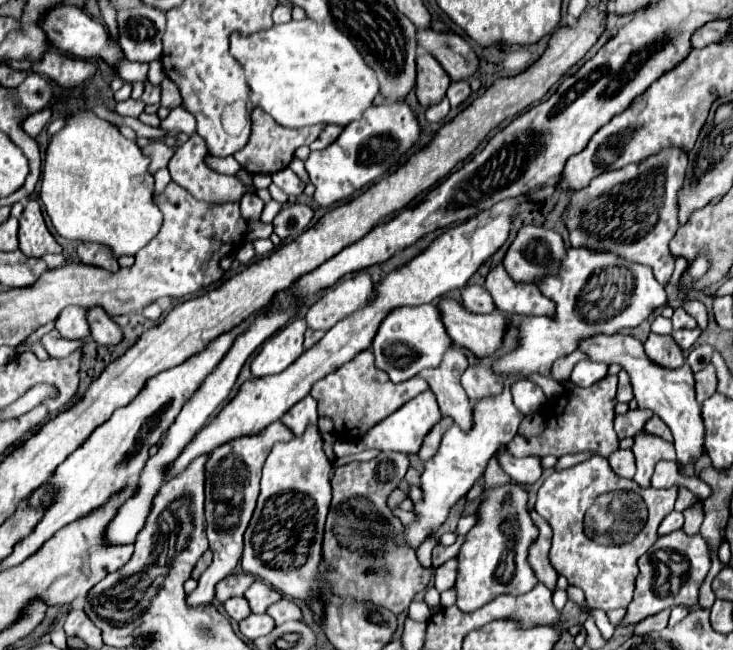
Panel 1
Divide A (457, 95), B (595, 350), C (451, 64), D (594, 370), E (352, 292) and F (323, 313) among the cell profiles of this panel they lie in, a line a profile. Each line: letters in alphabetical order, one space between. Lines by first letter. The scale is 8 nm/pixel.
A
B
C
D
E F

